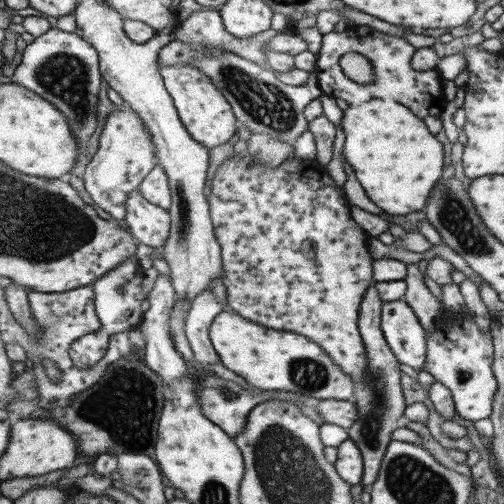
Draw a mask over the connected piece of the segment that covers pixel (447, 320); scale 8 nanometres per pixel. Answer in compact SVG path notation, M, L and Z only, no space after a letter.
M441 304L432 333L425 333L424 330L424 335L426 351L422 369L449 390L454 412L472 422L487 418L492 412L496 394L496 381L491 370L493 347L490 331L479 331L470 316L451 314Z

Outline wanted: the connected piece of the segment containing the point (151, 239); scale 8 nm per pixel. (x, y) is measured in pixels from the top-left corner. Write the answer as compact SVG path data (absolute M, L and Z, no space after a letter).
M140 189L129 194L125 220L136 240L155 250L161 250L171 236L170 212L147 200Z

